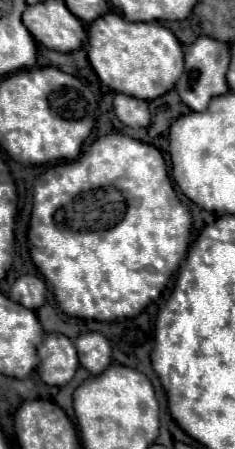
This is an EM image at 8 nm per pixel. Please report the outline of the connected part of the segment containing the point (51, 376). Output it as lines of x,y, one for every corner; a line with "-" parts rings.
49,333
45,337
45,347
43,345
39,347
39,357
41,357
41,365
37,373
47,385
55,385
55,387
67,385
79,367
77,351
71,339
67,339
61,333

